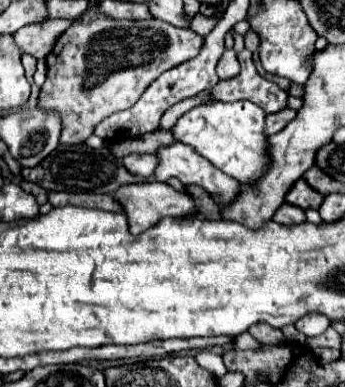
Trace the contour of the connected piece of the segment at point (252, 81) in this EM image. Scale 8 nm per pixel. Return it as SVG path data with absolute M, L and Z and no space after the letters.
M243 49L237 53L237 59L241 63L241 73L239 77L219 81L211 91L211 101L251 101L259 105L267 115L277 113L287 107L287 97L289 93L283 91L279 85L263 79L251 59L251 51Z

